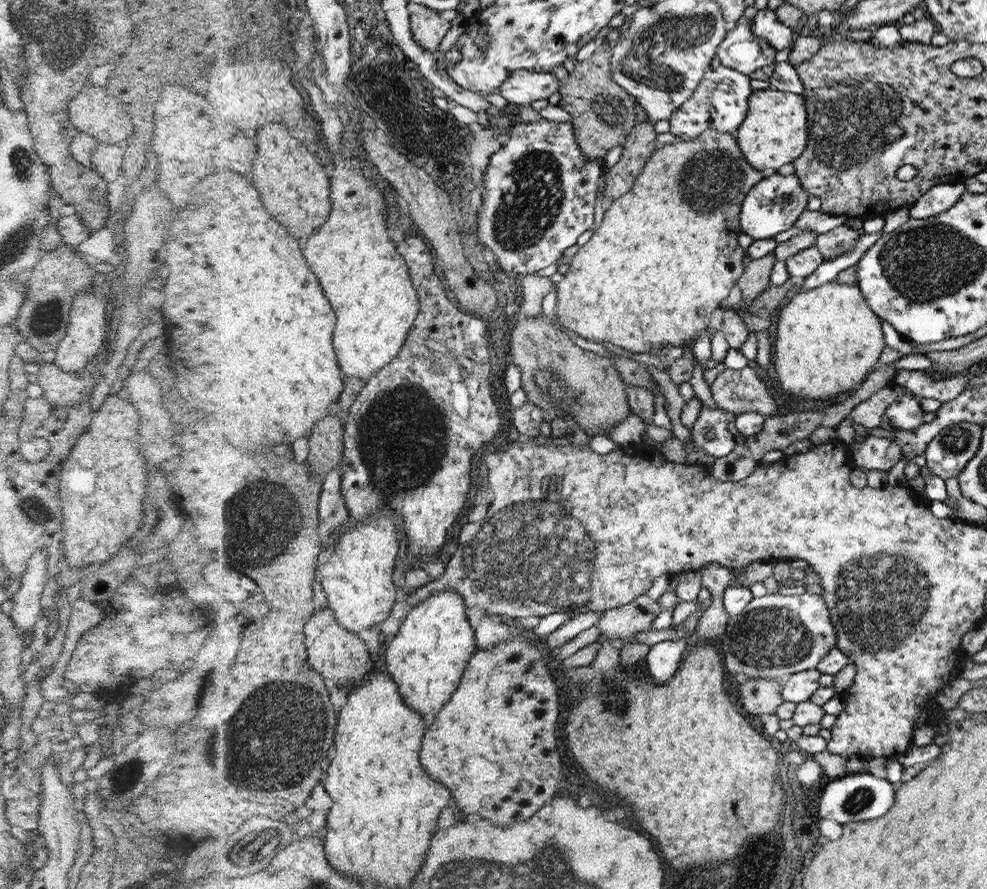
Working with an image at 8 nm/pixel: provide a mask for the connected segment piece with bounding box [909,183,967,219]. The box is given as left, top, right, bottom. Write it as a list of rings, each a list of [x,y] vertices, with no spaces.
[[[956,183],[951,185],[938,185],[919,198],[918,203],[909,206],[909,216],[912,219],[926,219],[938,216],[952,208],[956,200],[966,194],[966,185]]]

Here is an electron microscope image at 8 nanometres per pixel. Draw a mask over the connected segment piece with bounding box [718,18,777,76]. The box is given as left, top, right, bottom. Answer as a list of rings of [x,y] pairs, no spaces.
[[[741,18],[734,31],[727,33],[719,48],[720,65],[750,75],[776,61],[775,50],[768,42],[755,36],[747,21]]]

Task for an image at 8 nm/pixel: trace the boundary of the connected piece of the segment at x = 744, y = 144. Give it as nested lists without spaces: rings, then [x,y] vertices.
[[[767,89],[754,91],[748,97],[748,112],[742,121],[735,136],[738,138],[739,148],[743,150],[744,157],[748,164],[760,171],[766,168],[778,170],[784,164],[796,161],[807,149],[810,135],[810,121],[808,118],[807,101],[803,96],[798,96],[792,92],[780,92],[778,90]]]

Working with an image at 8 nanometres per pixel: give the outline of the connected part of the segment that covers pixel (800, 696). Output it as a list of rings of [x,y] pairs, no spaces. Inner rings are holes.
[[[818,668],[795,672],[783,680],[783,699],[798,704],[811,700],[811,696],[822,686],[823,673]]]

